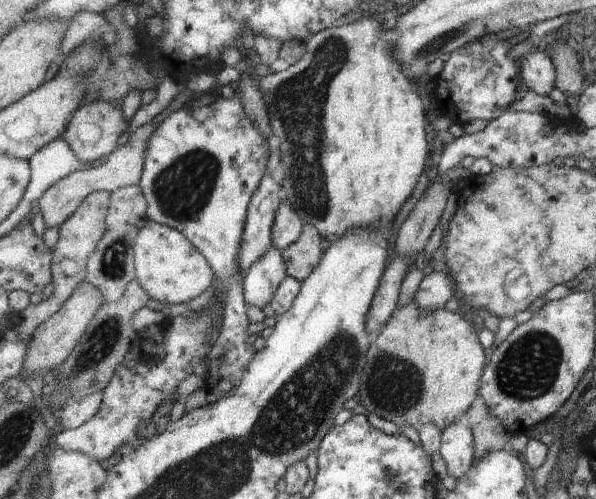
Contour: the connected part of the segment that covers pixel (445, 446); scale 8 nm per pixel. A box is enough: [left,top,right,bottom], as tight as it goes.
[439,420,475,480]

